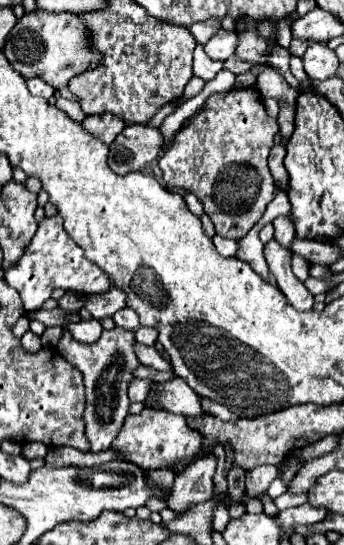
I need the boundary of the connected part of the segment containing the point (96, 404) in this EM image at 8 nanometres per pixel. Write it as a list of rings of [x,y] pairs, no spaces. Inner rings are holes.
[[[112,328],[104,330],[100,340],[94,344],[80,344],[76,342],[68,330],[57,345],[58,352],[84,374],[86,386],[86,438],[90,440],[90,452],[100,454],[110,448],[112,440],[118,436],[124,416],[130,408],[128,398],[128,384],[134,376],[134,370],[140,366],[140,360],[134,352],[136,332],[126,328]]]

